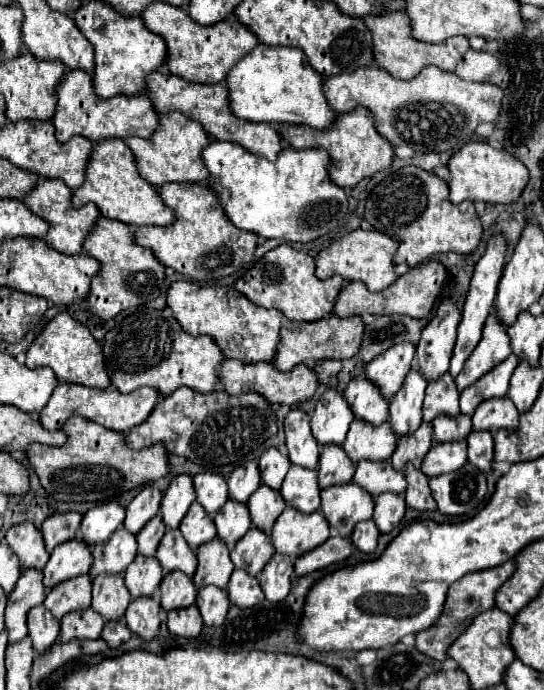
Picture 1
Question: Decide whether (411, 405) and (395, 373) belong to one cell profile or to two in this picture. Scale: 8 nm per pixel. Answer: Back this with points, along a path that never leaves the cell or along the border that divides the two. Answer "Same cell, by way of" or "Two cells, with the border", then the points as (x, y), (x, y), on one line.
Two cells, with the border (389, 401), (400, 391), (406, 376), (415, 367)

